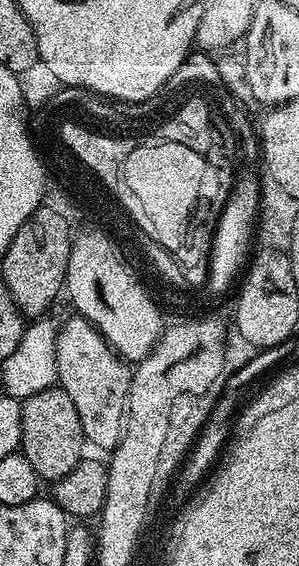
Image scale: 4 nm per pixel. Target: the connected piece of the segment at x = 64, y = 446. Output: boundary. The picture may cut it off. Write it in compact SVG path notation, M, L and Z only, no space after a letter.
M59 386L47 388L20 405L22 410L22 438L19 451L30 461L30 466L40 475L41 481L55 482L66 478L74 466L85 459L86 441L79 421L78 412L73 402Z

